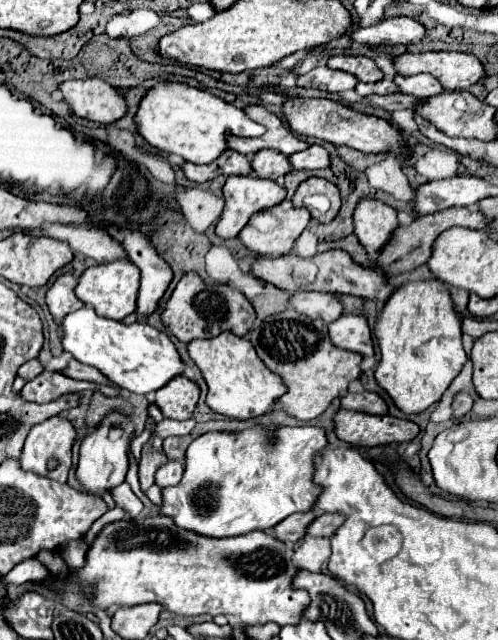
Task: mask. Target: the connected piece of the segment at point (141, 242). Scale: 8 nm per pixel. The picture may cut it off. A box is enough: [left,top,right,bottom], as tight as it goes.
[106,227,172,319]

